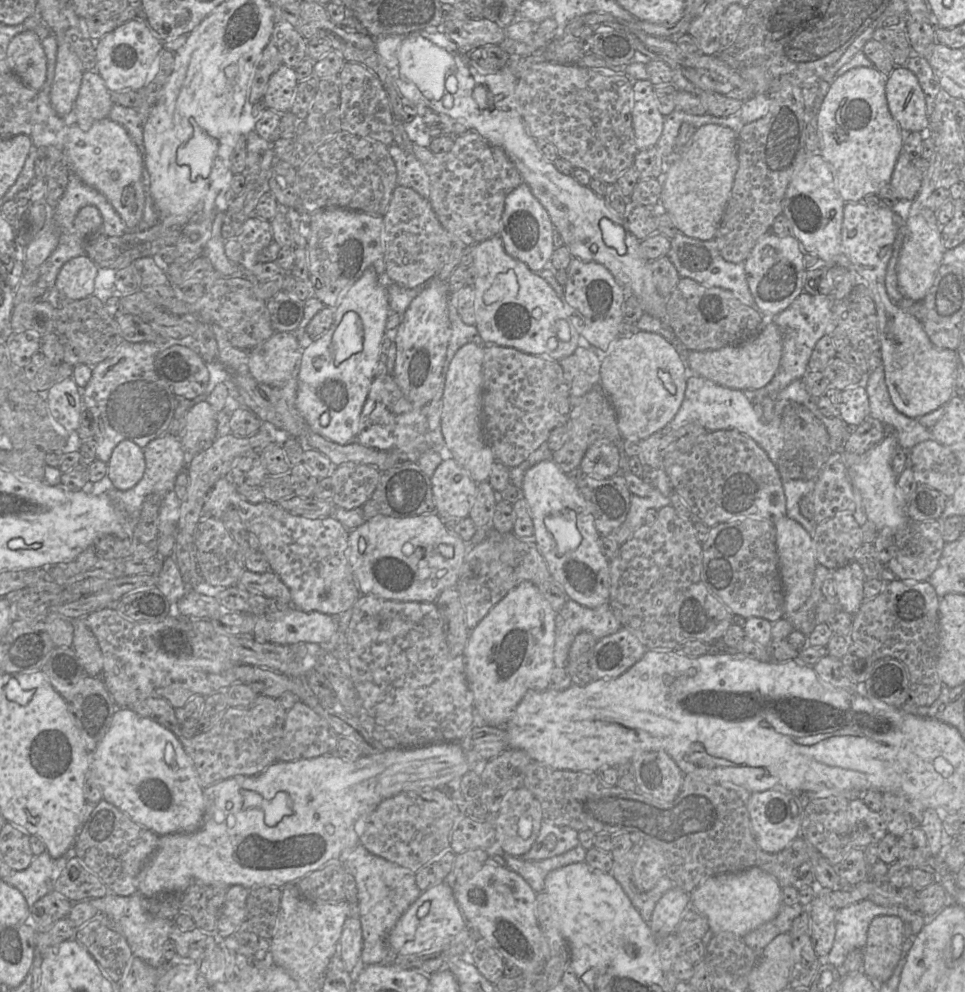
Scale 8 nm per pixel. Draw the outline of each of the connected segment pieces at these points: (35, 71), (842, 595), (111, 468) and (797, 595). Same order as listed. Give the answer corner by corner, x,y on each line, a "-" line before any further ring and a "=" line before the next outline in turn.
31,31
16,35
5,48
5,60
30,89
39,91
46,80
47,60
42,41
=
852,561
832,572
835,581
835,600
841,611
854,616
864,602
866,580
861,566
=
124,440
114,448
107,462
107,478
115,489
126,491
140,482
145,466
143,449
=
784,516
774,523
776,546
779,559
779,574
784,594
784,617
789,619
808,599
818,564
813,540
796,521

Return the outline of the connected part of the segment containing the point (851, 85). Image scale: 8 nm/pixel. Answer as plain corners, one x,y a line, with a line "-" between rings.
856,67
831,84
817,114
821,156
829,164
844,202
877,195
889,185
903,139
885,94
887,77
873,67

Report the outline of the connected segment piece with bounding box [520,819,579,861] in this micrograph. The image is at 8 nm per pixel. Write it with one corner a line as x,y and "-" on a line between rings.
543,819
536,841
520,858
540,861
563,854
579,845
578,832
568,826
554,825

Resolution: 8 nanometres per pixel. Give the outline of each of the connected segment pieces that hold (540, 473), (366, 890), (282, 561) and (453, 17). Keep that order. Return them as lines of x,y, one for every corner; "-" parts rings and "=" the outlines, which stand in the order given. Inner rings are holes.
551,459
525,472
521,491
533,522
533,541
567,598
587,608
609,603
610,561
601,550
600,534
577,485
=
360,844
351,850
341,864
353,876
357,888
363,963
392,963
396,955
387,943
387,936
402,914
421,894
415,882
415,873
369,853
=
225,476
209,492
203,514
209,512
212,517
221,519
228,508
235,508
247,530
257,537
270,571
279,576
291,593
291,606
337,617
350,610
361,596
347,559
349,531
334,517
310,519
291,514
270,501
249,503
=
444,7
442,30
466,54
481,46
500,45
507,38
505,27
496,19
469,19

